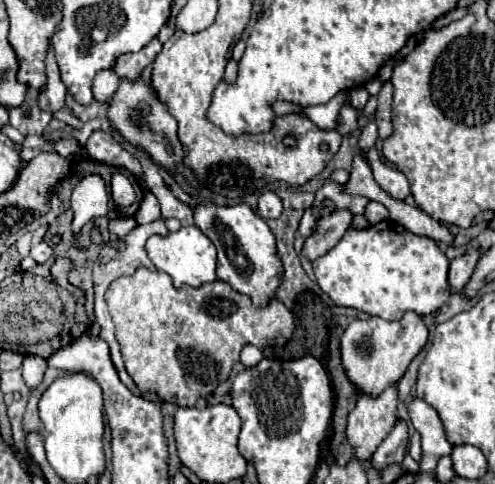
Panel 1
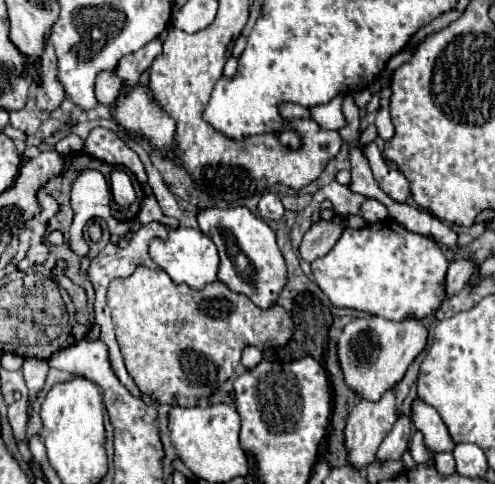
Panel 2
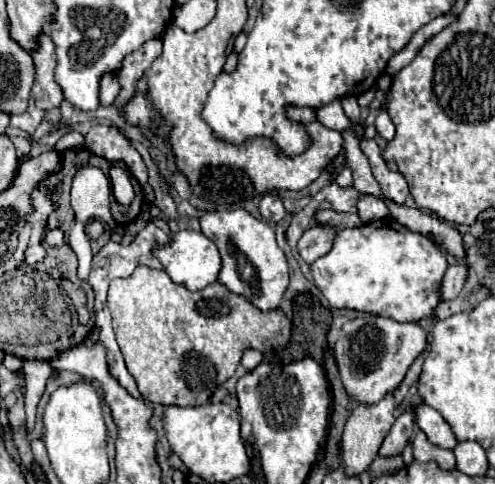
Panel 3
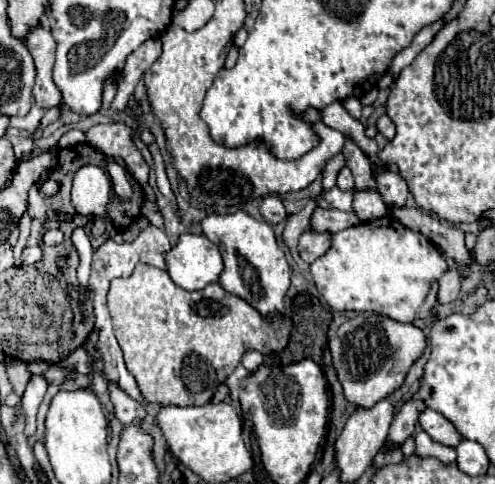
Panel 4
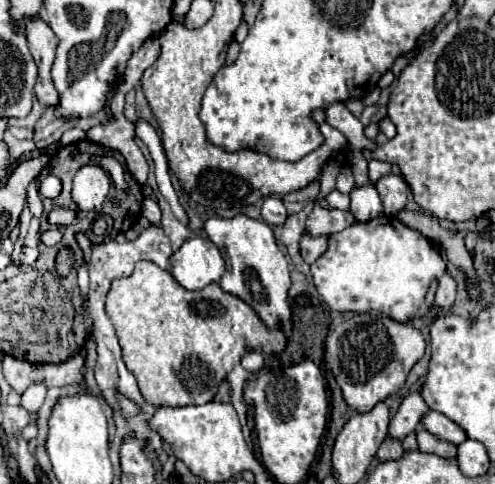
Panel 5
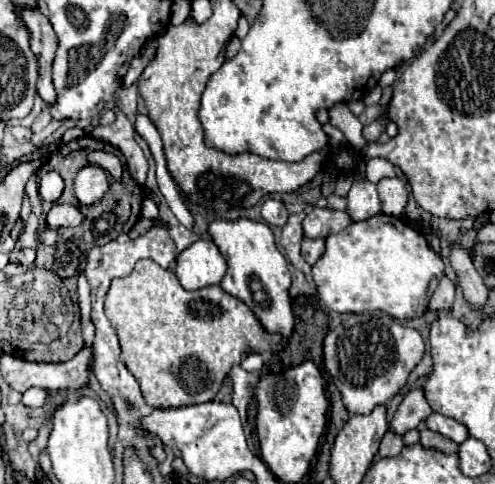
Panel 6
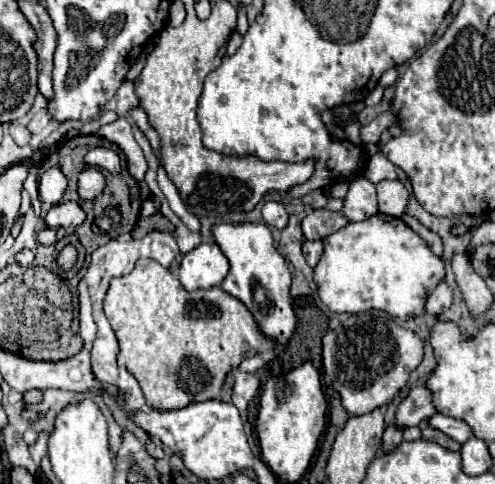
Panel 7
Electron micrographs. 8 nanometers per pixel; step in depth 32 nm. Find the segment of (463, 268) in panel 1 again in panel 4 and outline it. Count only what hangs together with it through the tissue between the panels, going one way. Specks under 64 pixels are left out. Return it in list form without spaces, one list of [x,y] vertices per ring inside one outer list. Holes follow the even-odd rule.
[[[446,270],[444,276],[440,278],[438,304],[450,304],[450,302],[454,302],[458,292],[460,292],[460,274],[458,274],[458,270]]]

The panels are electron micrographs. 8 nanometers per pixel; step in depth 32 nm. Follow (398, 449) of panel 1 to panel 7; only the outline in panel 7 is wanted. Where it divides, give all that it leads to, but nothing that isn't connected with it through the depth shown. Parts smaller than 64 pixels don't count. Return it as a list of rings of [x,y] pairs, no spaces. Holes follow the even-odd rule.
[[[414,386],[410,394],[404,398],[404,402],[398,406],[394,422],[400,428],[418,426],[422,420],[428,420],[434,414],[436,408],[432,404],[432,392],[426,386]]]

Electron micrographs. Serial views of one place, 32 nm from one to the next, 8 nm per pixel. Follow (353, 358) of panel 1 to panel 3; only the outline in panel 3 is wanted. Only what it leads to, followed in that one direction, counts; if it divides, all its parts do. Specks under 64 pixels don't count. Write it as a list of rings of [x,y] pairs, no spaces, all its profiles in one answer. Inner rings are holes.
[[[362,314],[348,320],[338,340],[334,342],[334,360],[348,396],[360,404],[376,404],[386,394],[394,392],[404,380],[410,364],[424,352],[426,332],[416,322],[396,322],[392,318],[382,318],[374,314]],[[374,330],[378,336],[374,338]],[[380,342],[384,350],[380,350]]]

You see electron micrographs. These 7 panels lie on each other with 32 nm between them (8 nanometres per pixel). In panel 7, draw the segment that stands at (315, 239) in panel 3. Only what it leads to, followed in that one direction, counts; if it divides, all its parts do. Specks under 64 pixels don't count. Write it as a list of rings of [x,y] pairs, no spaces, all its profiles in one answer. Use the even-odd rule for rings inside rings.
[[[316,240],[316,242],[304,242],[304,246],[302,246],[302,254],[304,254],[304,258],[306,258],[306,262],[308,262],[308,266],[316,266],[318,264],[318,260],[320,260],[320,256],[322,256],[322,242],[320,240]]]

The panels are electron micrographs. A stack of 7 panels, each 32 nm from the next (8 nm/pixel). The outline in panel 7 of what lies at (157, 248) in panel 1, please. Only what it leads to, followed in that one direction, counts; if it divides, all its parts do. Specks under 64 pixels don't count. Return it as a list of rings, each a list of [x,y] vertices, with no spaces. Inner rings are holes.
[[[200,244],[184,254],[178,268],[178,280],[186,290],[220,286],[230,270],[228,258],[218,244]]]

